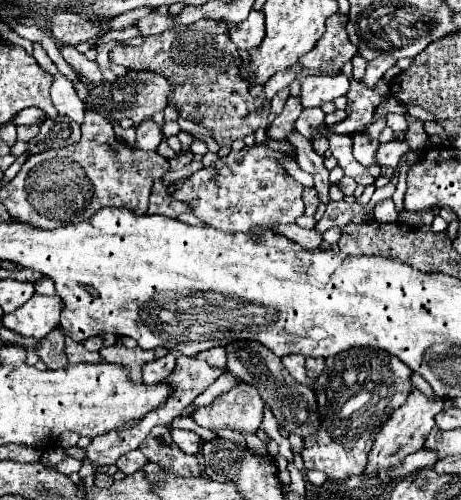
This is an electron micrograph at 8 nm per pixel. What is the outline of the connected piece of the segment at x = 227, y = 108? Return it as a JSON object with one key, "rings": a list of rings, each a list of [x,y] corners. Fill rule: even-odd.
{"rings":[[[199,19],[193,25],[149,35],[145,37],[145,43],[137,47],[137,71],[163,75],[173,85],[169,107],[175,107],[179,117],[211,131],[219,147],[227,147],[237,139],[253,135],[259,127],[269,127],[269,103],[249,93],[249,83],[241,77],[241,65],[243,59],[229,39],[227,25],[213,19]],[[261,107],[263,113],[259,115],[257,109]]]}

